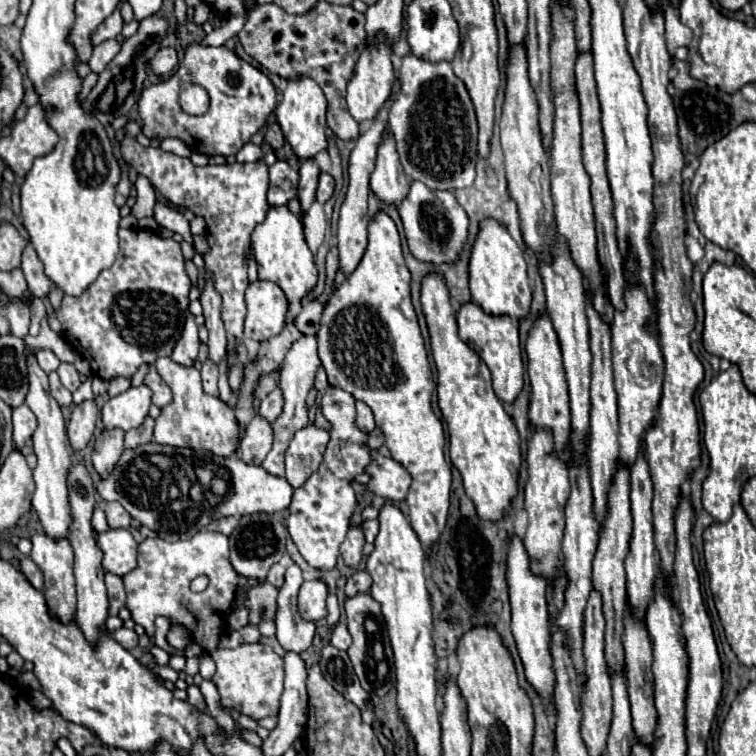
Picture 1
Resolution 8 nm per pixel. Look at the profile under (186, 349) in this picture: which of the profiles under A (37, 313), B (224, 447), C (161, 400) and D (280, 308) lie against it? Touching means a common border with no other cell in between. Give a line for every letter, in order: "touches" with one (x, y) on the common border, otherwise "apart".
A: apart
B: touches (180, 363)
C: apart
D: apart

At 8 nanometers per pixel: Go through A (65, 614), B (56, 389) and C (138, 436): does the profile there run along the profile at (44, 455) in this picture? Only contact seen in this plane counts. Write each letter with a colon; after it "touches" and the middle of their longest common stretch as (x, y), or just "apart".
A: touches (53, 538)
B: touches (52, 395)
C: apart

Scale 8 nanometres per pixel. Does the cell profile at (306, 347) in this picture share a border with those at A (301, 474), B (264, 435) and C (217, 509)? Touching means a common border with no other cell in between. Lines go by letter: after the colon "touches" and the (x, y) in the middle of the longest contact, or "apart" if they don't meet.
A: touches (288, 445)
B: touches (272, 444)
C: touches (270, 473)

